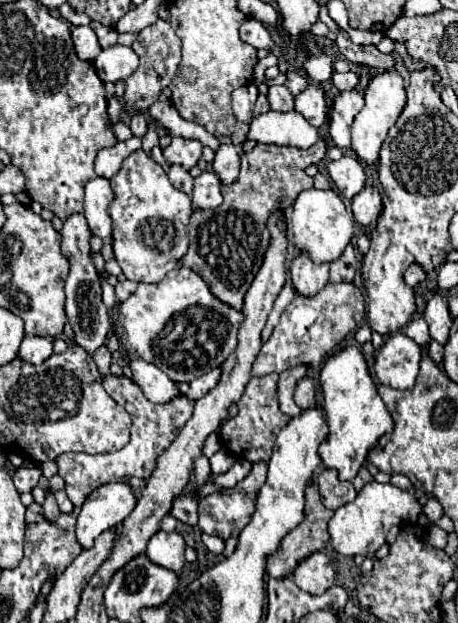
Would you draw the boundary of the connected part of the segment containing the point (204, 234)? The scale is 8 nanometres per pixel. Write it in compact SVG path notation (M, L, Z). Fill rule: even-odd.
M319 139L309 149L263 145L241 157L239 179L231 185L223 185L223 203L217 209L195 209L189 223L189 251L181 259L185 267L201 275L217 299L239 311L243 307L243 295L249 289L257 269L261 267L263 253L269 245L269 231L265 227L267 217L277 209L289 207L295 197L313 187L313 179L305 173L305 167L319 163L325 157L325 141Z

